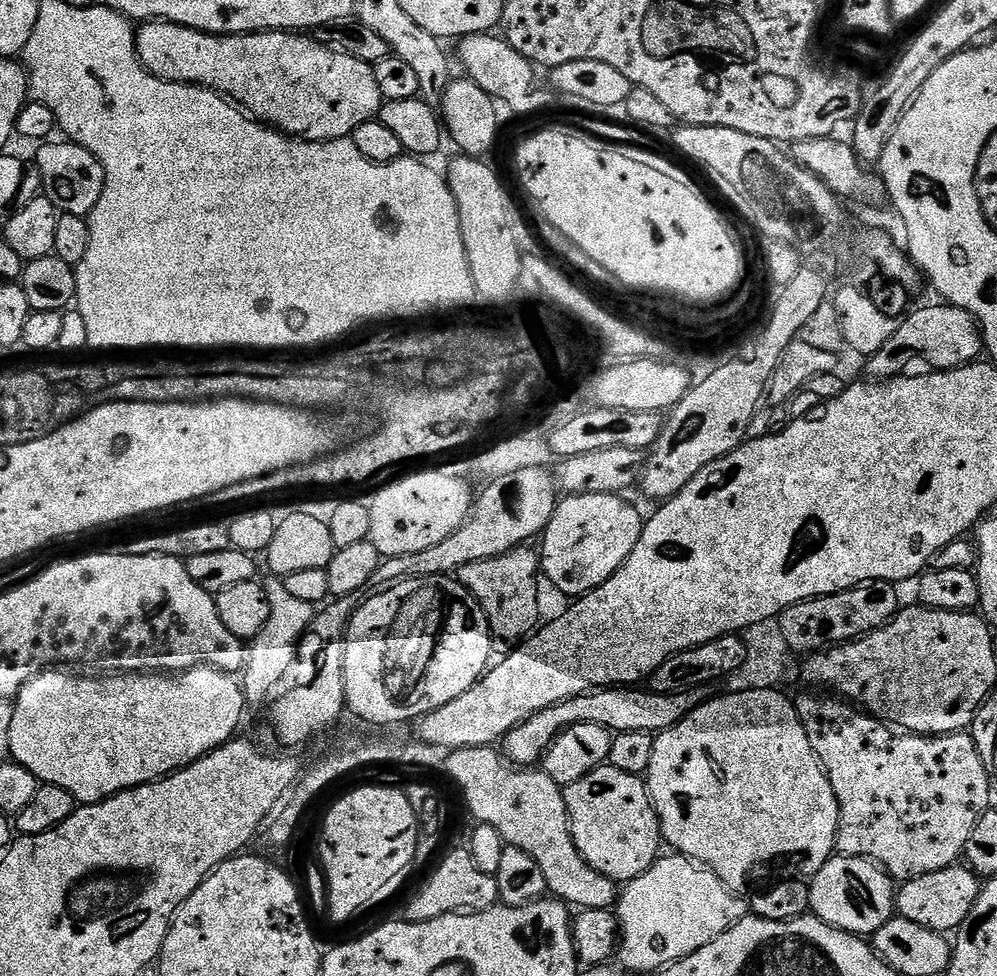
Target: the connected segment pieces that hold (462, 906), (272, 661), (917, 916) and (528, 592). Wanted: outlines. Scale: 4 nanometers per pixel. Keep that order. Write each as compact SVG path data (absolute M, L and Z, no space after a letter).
M460 846L453 852L443 853L444 861L432 872L432 877L420 888L420 893L408 904L408 909L402 912L403 919L409 924L421 924L439 916L484 912L500 900L496 877L482 874L478 870L478 862L474 862L472 853L467 847Z
M265 579L263 586L270 598L270 618L266 626L262 626L255 640L251 641L242 669L244 698L249 705L264 703L267 705L273 699L277 691L275 688L283 682L284 675L292 668L292 663L297 663L300 641L303 640L305 632L311 628L314 615L313 605L293 598L286 591L283 579Z
M967 866L943 868L934 874L903 881L895 893L894 908L899 915L905 916L910 922L918 922L918 926L926 926L935 932L952 934L960 927L966 914L970 914L981 887L981 877L971 868Z
M531 547L513 548L504 556L486 558L478 562L466 562L455 572L455 579L482 606L497 645L505 644L511 650L524 643L537 631L540 620L540 558Z

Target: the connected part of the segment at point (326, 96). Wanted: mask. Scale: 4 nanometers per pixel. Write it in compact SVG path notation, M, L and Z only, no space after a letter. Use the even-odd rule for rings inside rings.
M144 22L139 25L136 32L136 57L140 64L150 74L154 74L159 80L169 80L175 84L197 84L199 88L209 88L220 96L226 96L233 104L244 109L249 116L260 121L261 124L268 125L278 132L283 132L285 136L294 136L301 140L343 140L351 137L362 122L370 122L380 115L380 106L385 98L378 90L378 78L374 78L373 65L362 62L358 58L350 58L350 54L345 52L335 52L333 48L327 48L324 44L319 44L315 38L308 34L301 34L299 31L291 32L249 32L242 36L215 36L209 32L199 32L193 28L183 28L180 24L170 24L167 22Z

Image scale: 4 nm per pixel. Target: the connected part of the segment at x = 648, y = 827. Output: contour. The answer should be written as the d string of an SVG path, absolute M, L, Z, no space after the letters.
M611 766L595 768L590 774L586 774L586 778L564 788L564 801L574 846L578 854L582 854L584 861L598 870L598 874L617 882L636 880L646 870L650 870L650 866L661 855L660 820L656 816L652 797L648 794L648 785L641 777L631 776Z

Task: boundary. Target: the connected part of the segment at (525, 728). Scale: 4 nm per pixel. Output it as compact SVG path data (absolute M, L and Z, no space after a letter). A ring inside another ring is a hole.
M636 686L601 688L595 692L584 692L581 696L575 696L566 702L551 704L546 710L542 710L530 718L526 718L518 726L514 726L514 730L510 730L505 734L502 741L503 755L516 766L539 765L541 761L543 761L544 753L547 752L549 746L556 741L556 735L558 735L559 732L566 731L567 728L574 726L575 724L593 724L594 726L602 726L613 734L617 732L650 732L659 734L665 732L667 728L673 728L678 722L685 720L699 704L703 704L710 696L710 692L708 692L709 689L704 686L691 688L689 692L671 693L653 692L651 690L639 692L640 690L641 689Z

